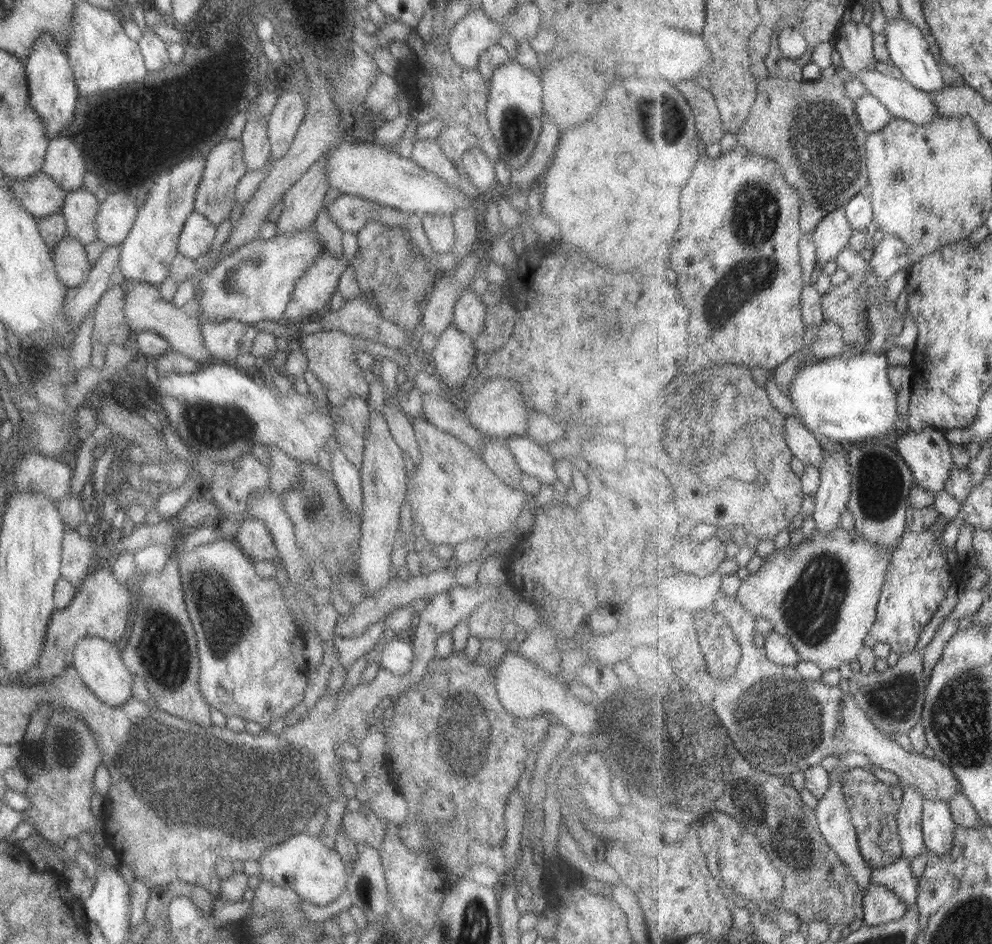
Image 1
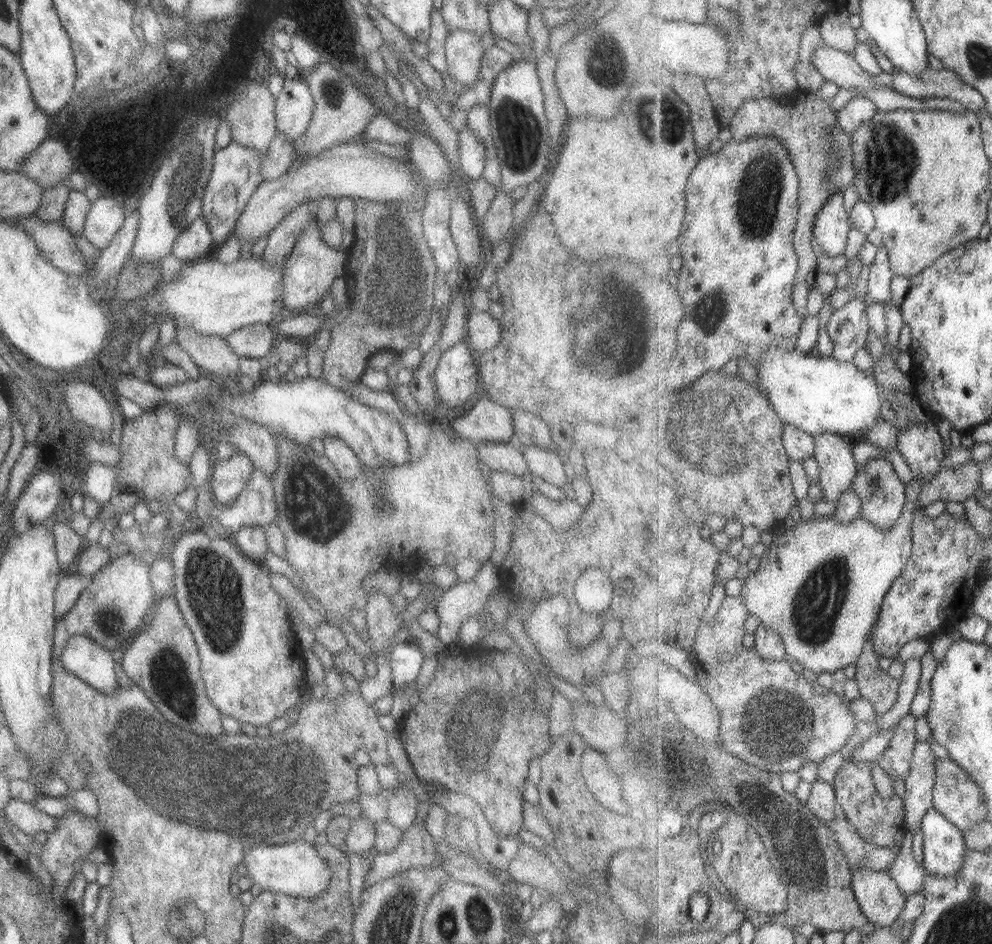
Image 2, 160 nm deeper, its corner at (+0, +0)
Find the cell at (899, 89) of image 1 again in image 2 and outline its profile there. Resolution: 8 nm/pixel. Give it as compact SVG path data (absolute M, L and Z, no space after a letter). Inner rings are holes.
M818 42L816 49L811 55L814 68L829 82L834 82L839 88L849 89L872 89L873 87L883 87L883 83L878 80L878 77L867 73L857 62L855 58L848 52L833 48L831 45Z

